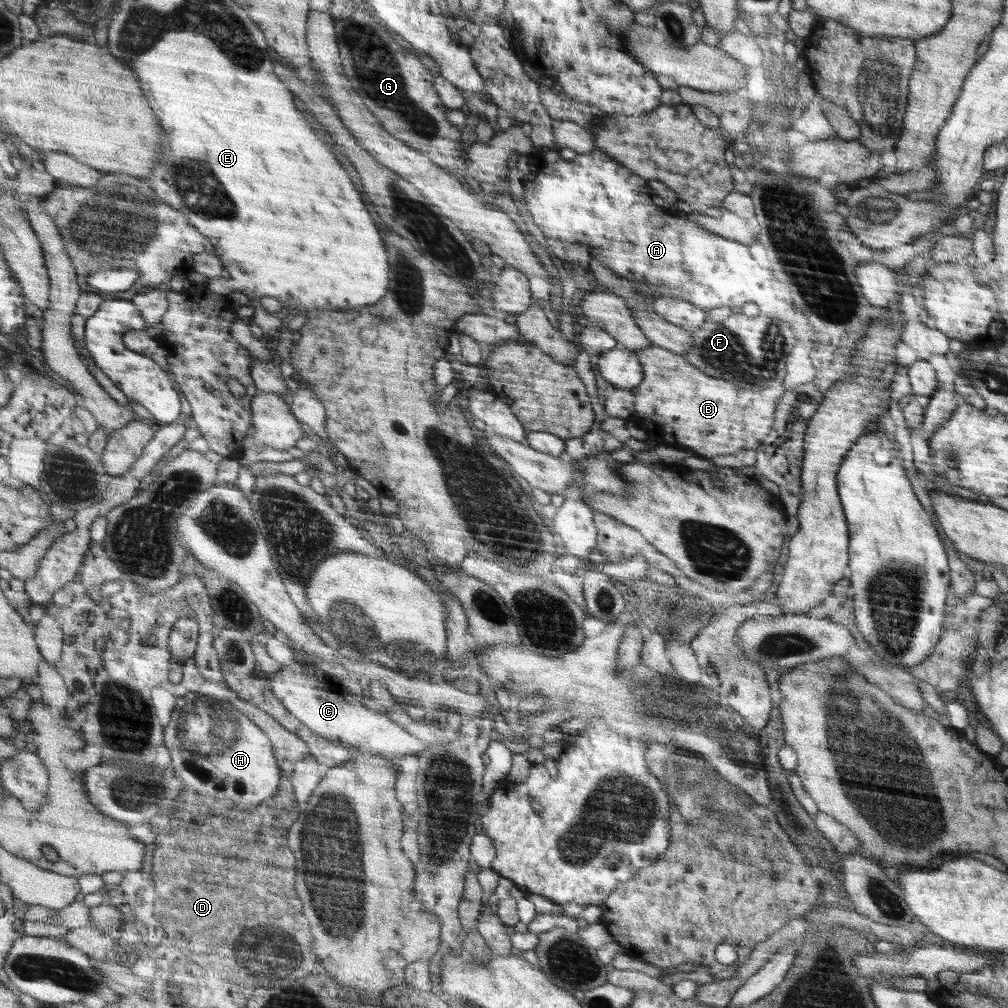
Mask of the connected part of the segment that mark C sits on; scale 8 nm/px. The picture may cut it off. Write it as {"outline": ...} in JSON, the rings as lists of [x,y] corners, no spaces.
{"outline":[[[295,661],[294,664],[281,668],[274,676],[270,678],[270,686],[274,686],[274,694],[278,694],[278,698],[282,698],[282,703],[285,706],[290,706],[291,714],[298,714],[297,718],[305,723],[305,726],[310,728],[310,731],[316,732],[320,737],[325,737],[330,742],[336,745],[351,747],[353,750],[358,750],[360,755],[372,754],[377,756],[398,758],[402,755],[410,753],[419,754],[424,749],[427,750],[428,744],[425,741],[420,741],[412,736],[404,728],[392,722],[387,715],[378,714],[370,708],[363,706],[358,696],[350,693],[348,688],[344,688],[337,679],[329,676],[315,668],[310,663],[302,663]]]}

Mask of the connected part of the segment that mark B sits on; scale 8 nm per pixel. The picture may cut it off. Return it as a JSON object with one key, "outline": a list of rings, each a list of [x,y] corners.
{"outline":[[[656,345],[636,349],[635,353],[644,368],[644,380],[629,392],[635,396],[635,415],[646,422],[655,444],[666,443],[674,447],[688,449],[700,457],[712,458],[724,454],[734,454],[742,448],[756,448],[768,436],[773,426],[777,401],[764,400],[762,390],[750,390],[734,386],[721,378],[712,378],[686,362],[682,355]]]}

